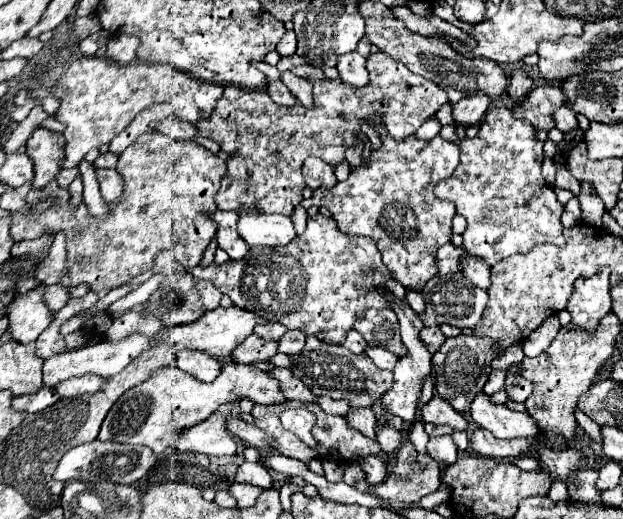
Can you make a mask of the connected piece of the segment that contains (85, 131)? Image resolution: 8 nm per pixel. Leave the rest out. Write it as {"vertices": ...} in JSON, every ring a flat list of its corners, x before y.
{"vertices":[[90,57,72,61,66,67,66,73,56,83,56,93,62,99,56,119,66,123,66,157,62,167,76,167,90,149,110,143,142,109,154,103,172,103,174,115,188,123,208,119,216,101,222,97,224,87,192,79,180,69,164,63,120,65,106,57]]}

